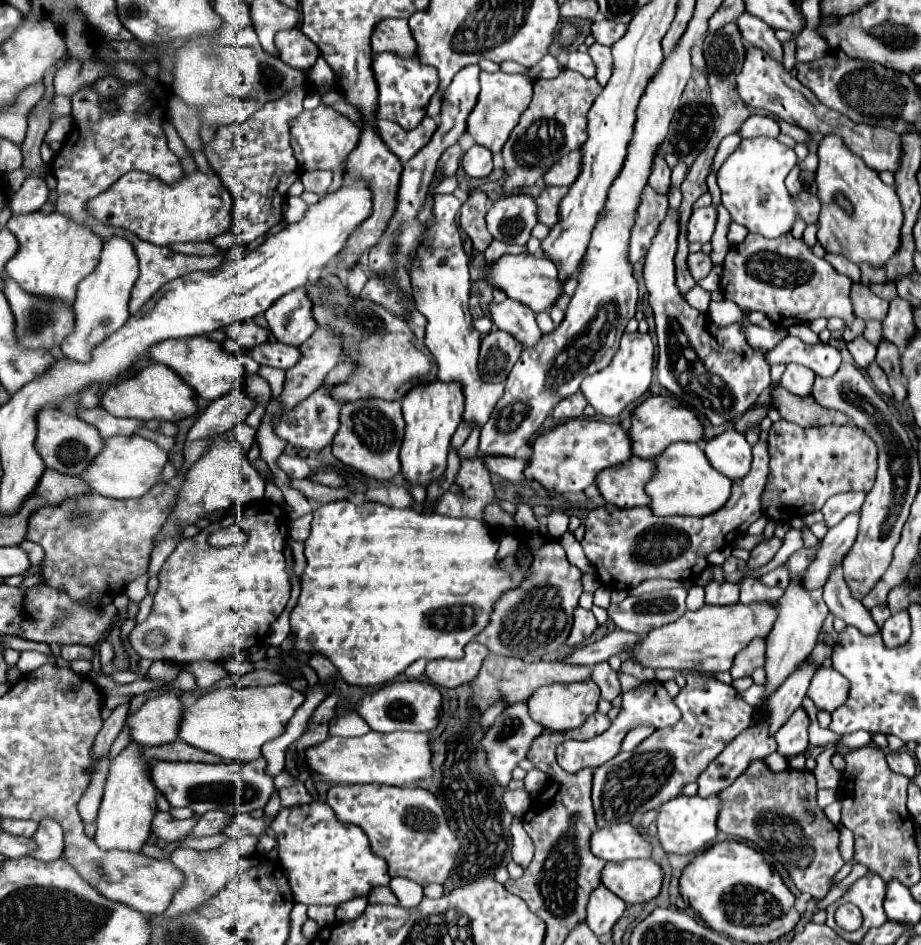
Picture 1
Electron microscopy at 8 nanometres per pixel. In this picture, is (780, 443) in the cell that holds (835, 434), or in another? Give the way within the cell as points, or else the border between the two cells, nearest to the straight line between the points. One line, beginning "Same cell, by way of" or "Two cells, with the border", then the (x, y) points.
Same cell, by way of (806, 449)

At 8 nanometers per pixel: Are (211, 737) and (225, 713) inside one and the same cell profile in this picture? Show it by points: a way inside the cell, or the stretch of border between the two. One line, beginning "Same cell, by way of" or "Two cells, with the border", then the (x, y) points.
Same cell, by way of (213, 725)

